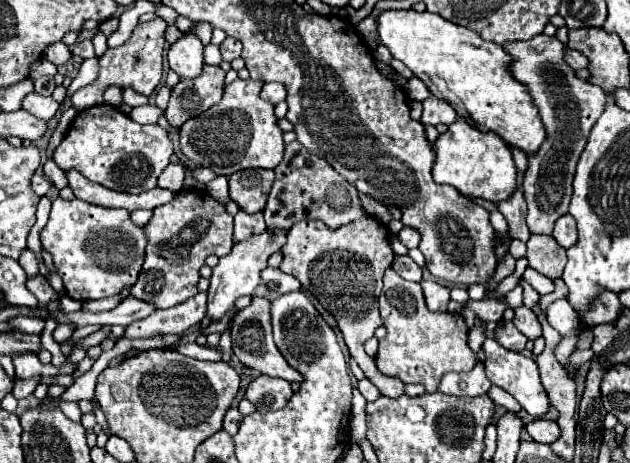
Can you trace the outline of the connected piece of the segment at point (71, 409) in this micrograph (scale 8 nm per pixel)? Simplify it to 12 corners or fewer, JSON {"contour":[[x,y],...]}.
{"contour":[[60,403],[62,413],[80,423],[82,411],[78,403]]}

